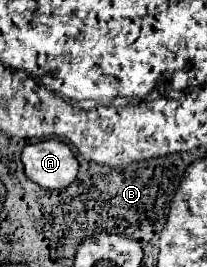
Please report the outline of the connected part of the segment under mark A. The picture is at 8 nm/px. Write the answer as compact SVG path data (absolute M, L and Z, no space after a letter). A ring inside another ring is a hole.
M47 139L23 149L25 175L43 189L63 189L77 179L77 159L71 149L57 139Z

